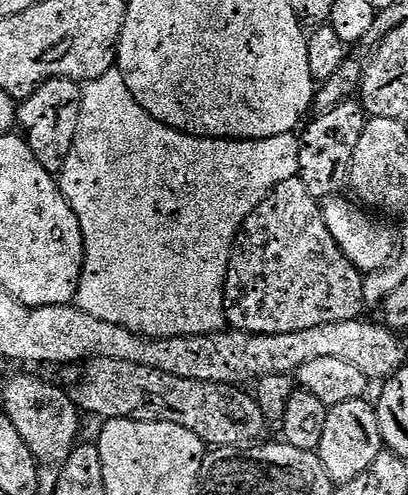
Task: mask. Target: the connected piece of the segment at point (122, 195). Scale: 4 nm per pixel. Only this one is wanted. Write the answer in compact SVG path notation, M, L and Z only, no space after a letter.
M108 69L99 79L88 82L81 90L81 110L79 127L75 131L75 143L71 143L71 155L67 155L65 166L59 174L59 188L66 203L75 211L79 227L83 231L85 244L85 266L81 272L81 282L75 294L76 306L88 315L93 315L106 323L122 325L144 337L167 338L189 337L214 334L226 328L225 320L225 276L229 270L229 256L233 250L233 241L241 230L241 224L267 199L267 195L279 183L298 176L300 136L292 132L284 133L262 141L234 141L232 139L214 139L204 135L188 137L188 132L172 129L154 119L131 95L120 69Z

